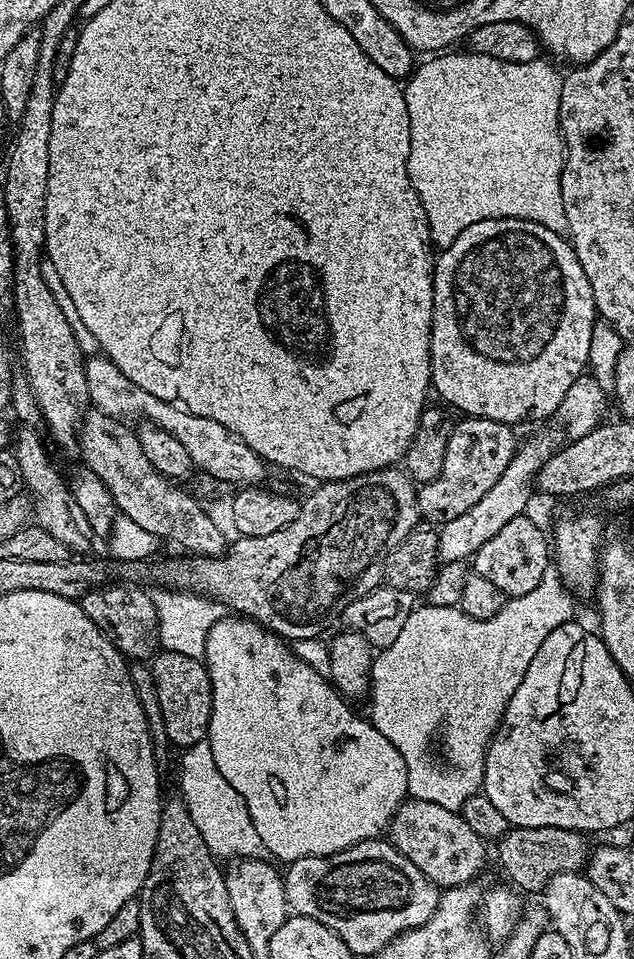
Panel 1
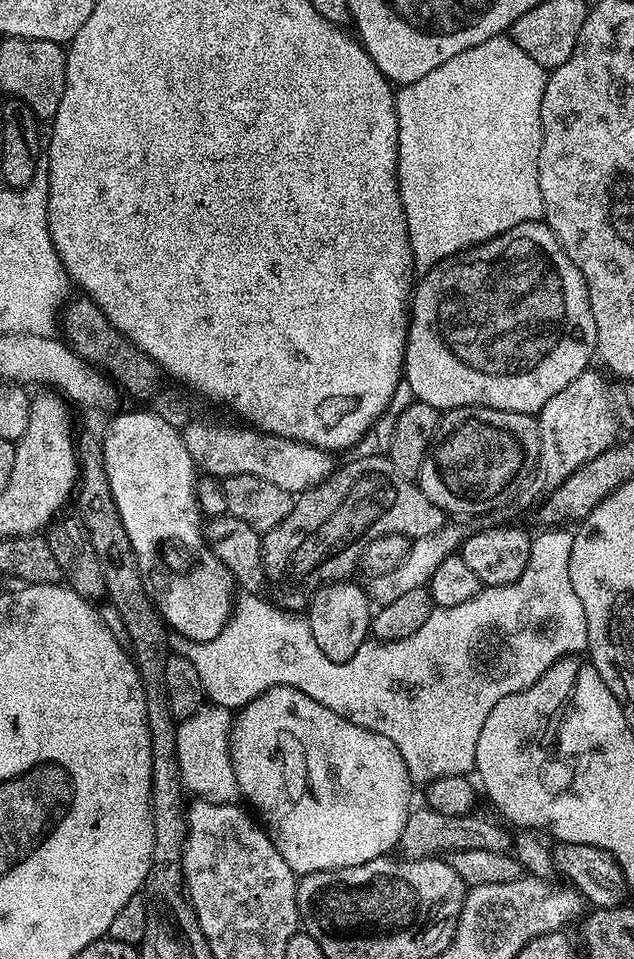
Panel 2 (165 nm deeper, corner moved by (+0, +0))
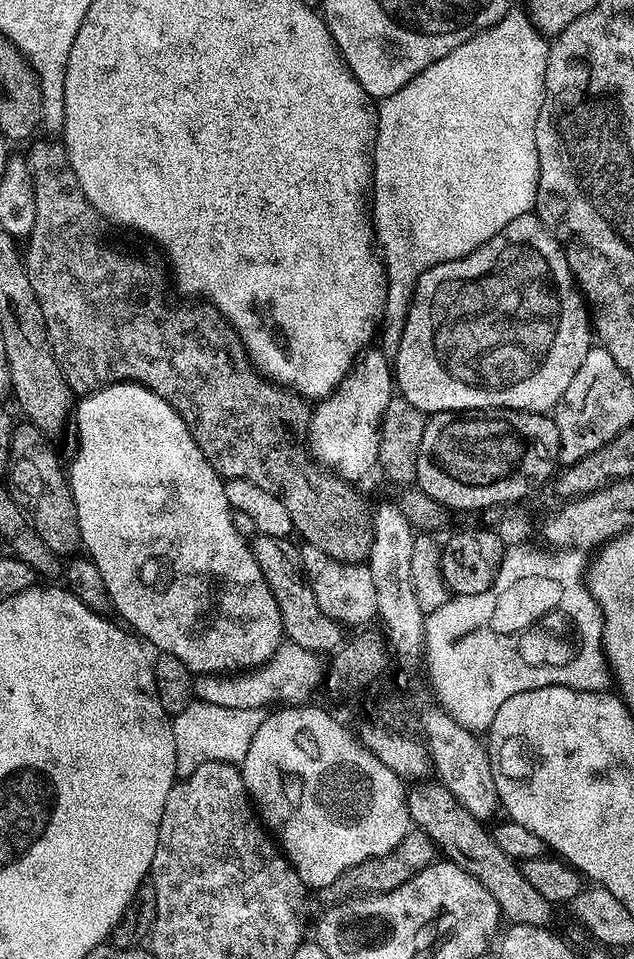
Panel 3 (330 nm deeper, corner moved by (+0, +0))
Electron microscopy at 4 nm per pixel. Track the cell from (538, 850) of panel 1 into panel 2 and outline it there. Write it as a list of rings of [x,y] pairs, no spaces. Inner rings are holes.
[[[427,806],[418,808],[409,811],[406,826],[402,830],[398,845],[399,851],[404,851],[401,853],[409,860],[436,858],[444,852],[444,854],[451,854],[462,850],[474,850],[475,848],[490,850],[491,852],[508,852],[513,847],[512,836],[507,832],[509,829],[503,823],[500,825],[495,824],[492,820],[479,820],[476,814],[443,816]]]

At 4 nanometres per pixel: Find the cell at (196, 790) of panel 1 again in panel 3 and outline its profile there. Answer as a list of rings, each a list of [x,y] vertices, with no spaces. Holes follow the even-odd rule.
[[[193,699],[182,711],[175,713],[172,720],[174,746],[176,747],[176,775],[186,778],[206,762],[226,762],[239,765],[258,734],[266,715],[263,708],[235,708],[234,706],[214,706],[214,702]]]

